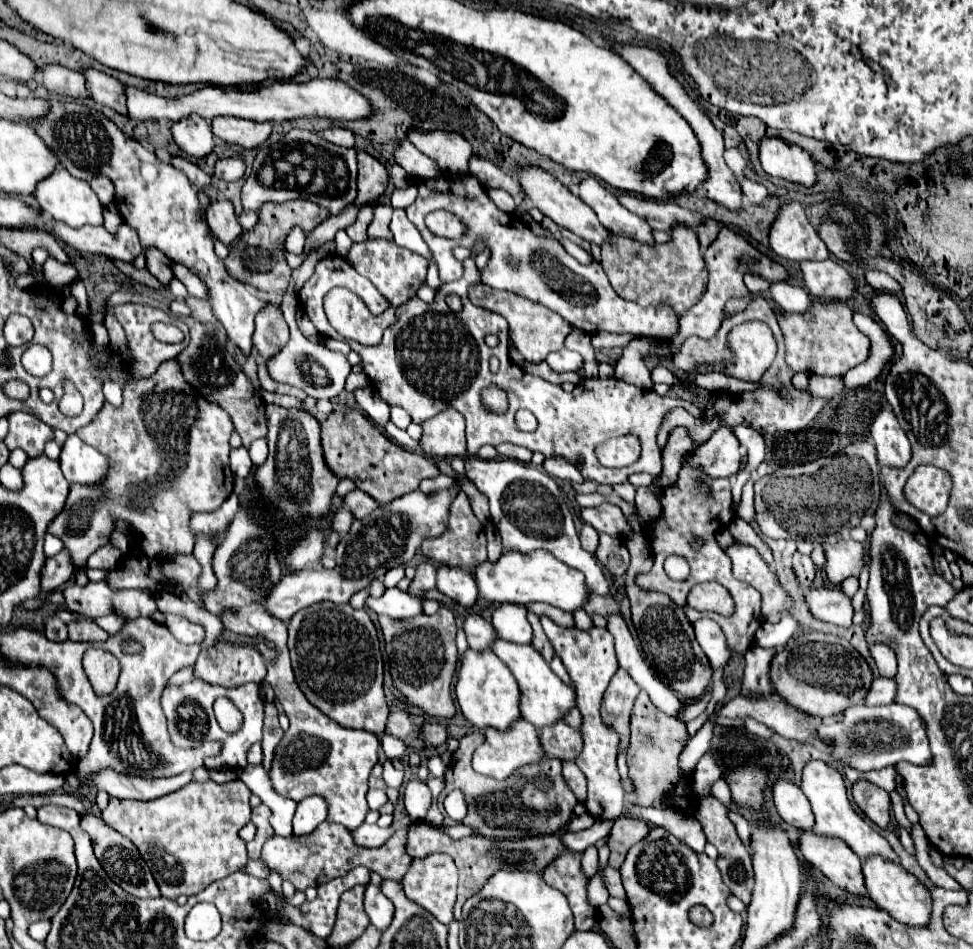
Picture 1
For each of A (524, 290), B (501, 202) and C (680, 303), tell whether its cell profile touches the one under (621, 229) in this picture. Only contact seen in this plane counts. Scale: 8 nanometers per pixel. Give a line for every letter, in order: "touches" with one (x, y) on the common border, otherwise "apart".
A: apart
B: apart
C: touches (633, 239)

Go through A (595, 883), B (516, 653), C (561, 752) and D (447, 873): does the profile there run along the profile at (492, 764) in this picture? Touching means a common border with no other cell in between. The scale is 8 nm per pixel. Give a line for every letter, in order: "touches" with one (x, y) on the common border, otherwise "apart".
A: apart
B: touches (531, 724)
C: touches (542, 744)
D: apart

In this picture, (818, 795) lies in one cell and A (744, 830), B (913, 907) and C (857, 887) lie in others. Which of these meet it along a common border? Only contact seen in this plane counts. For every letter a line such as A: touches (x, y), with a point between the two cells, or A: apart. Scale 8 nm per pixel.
A: apart
B: touches (881, 859)
C: touches (841, 842)

